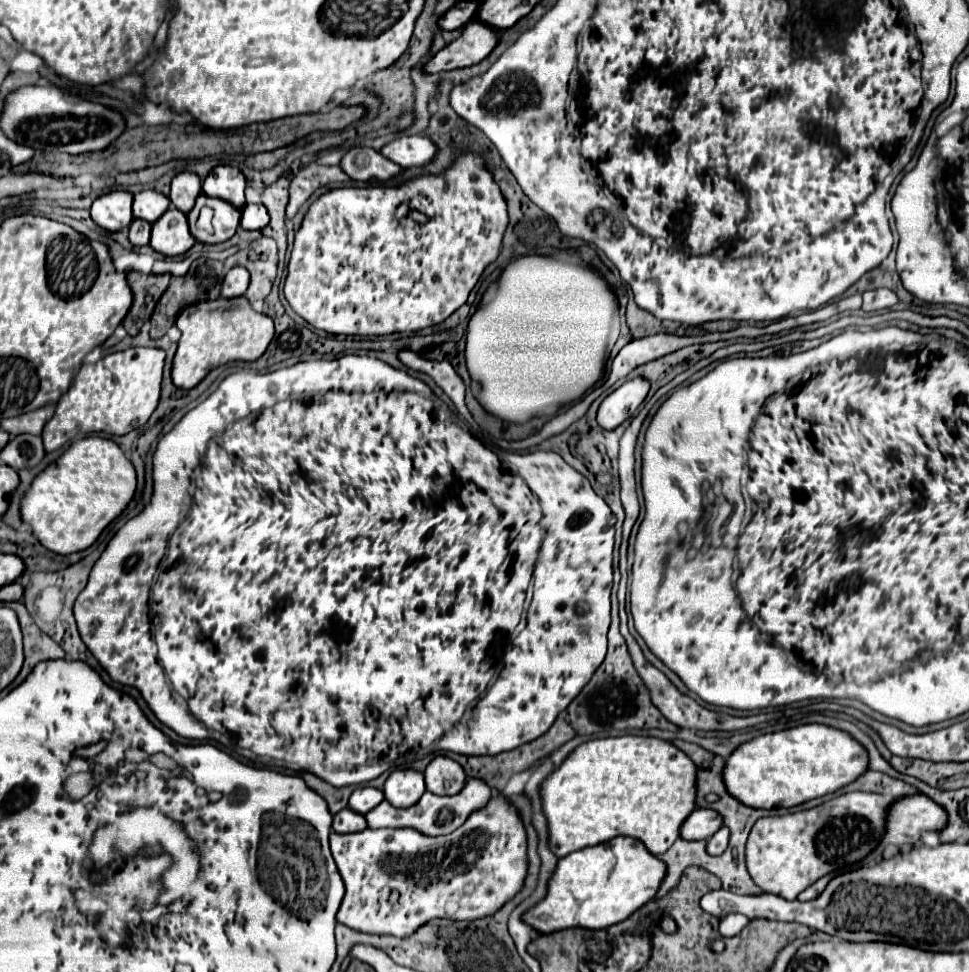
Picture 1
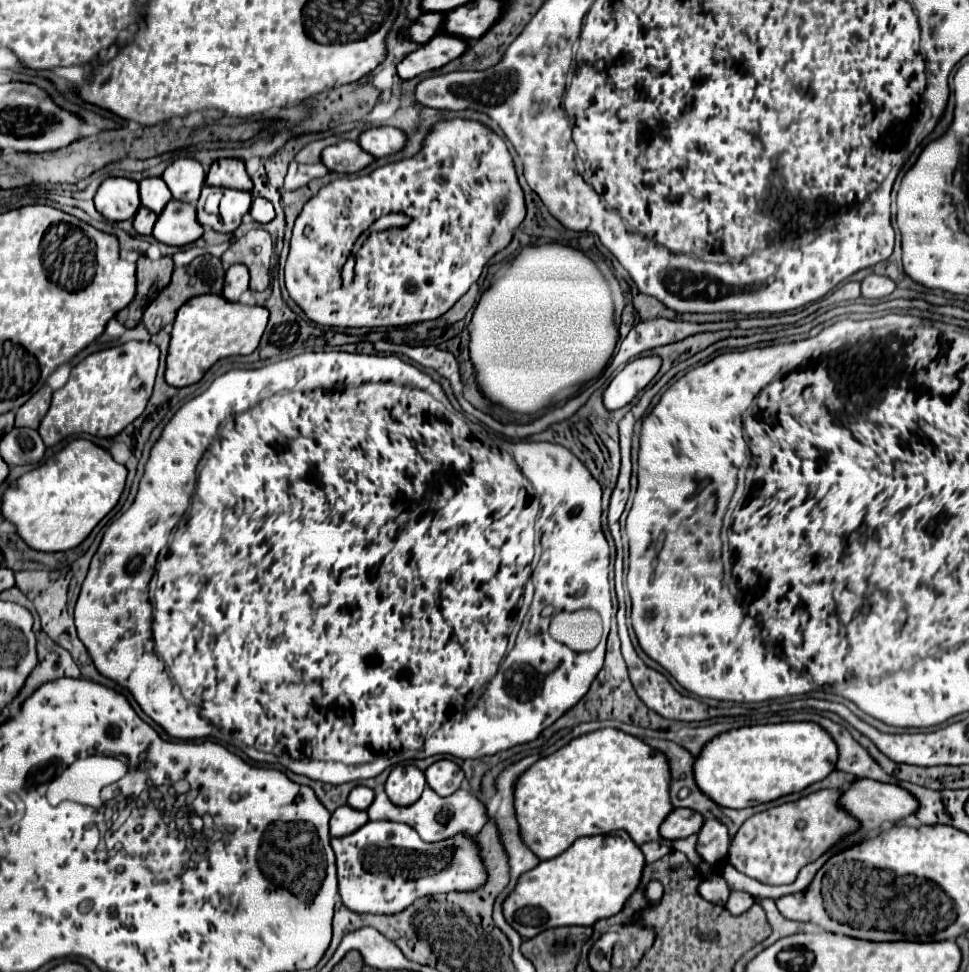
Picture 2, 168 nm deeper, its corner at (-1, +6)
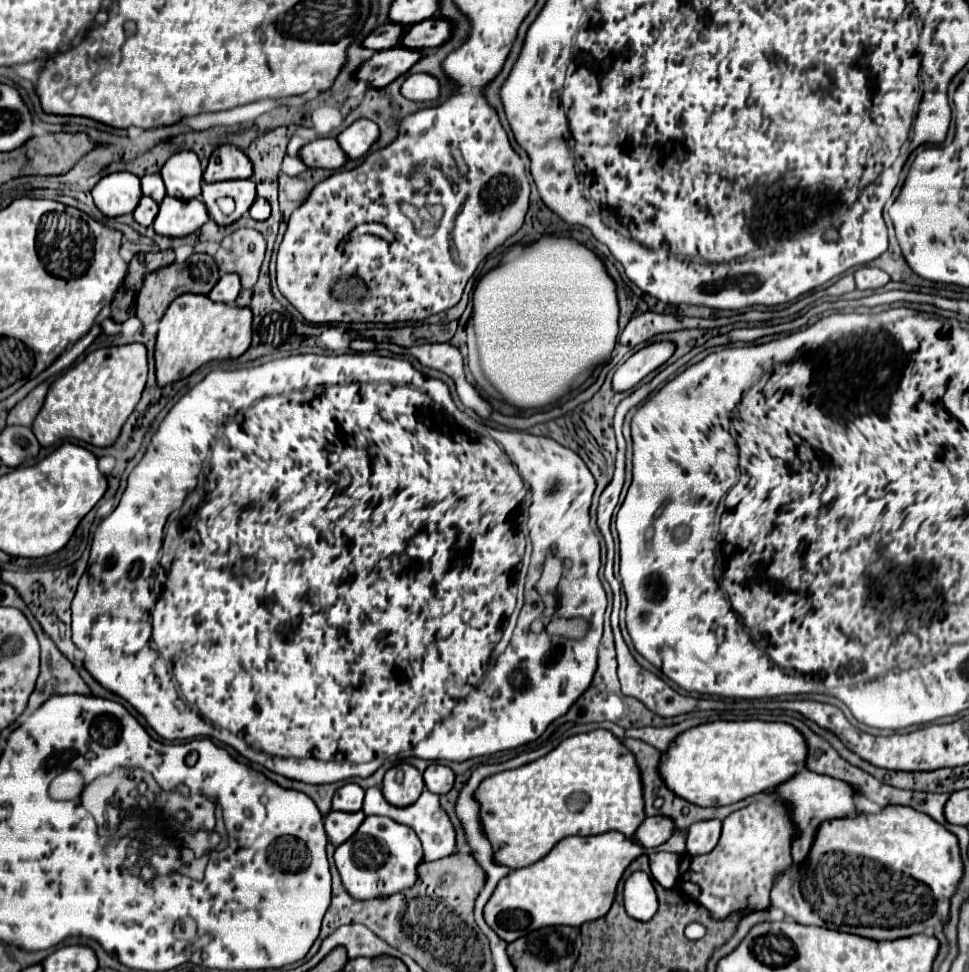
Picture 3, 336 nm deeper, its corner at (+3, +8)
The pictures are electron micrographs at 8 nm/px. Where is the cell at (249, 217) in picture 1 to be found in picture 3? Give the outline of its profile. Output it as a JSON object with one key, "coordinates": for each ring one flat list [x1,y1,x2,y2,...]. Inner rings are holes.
{"coordinates":[[256,198,254,204,252,204,252,208,250,208,250,216,254,220,266,220,270,216,270,204,268,204,268,200]]}

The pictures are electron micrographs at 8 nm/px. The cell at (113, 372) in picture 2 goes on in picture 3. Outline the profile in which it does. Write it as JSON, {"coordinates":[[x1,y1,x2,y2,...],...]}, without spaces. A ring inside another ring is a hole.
{"coordinates":[[124,344,100,348,66,372,62,372,48,390,46,402,32,424,42,446,58,440,76,438,92,446,110,446,118,438,126,418,140,400,148,374,148,352,144,344]]}

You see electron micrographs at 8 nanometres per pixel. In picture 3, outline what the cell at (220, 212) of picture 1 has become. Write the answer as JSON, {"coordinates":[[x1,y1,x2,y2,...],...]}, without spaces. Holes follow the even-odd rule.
{"coordinates":[[228,180,228,182,214,182,214,184,204,184,208,186,208,198,204,196,204,204,208,208,210,218,218,226,228,226,236,222,244,212,250,210,254,198,256,198,256,184,252,180],[222,196,232,196,236,202,236,208,230,216,224,216,222,210,218,208,216,200]]}

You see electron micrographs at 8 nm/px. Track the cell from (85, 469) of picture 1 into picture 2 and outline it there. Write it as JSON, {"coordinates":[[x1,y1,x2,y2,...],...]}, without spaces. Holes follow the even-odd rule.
{"coordinates":[[76,438,66,448,62,448,56,456,48,458,42,466,22,474,18,480,10,482,10,486,2,494,2,516,10,524,14,524,16,534,38,552,64,552,78,546,92,528,118,504,120,494,126,482,126,466,114,462,108,450,92,444,90,440]]}

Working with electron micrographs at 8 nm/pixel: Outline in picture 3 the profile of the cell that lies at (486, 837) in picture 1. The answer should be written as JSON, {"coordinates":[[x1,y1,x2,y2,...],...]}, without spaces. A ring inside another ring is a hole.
{"coordinates":[[368,816,356,834,334,850,334,862,352,898,374,900,412,888,418,882,418,866,424,862,424,850,410,826,398,824,386,816]]}

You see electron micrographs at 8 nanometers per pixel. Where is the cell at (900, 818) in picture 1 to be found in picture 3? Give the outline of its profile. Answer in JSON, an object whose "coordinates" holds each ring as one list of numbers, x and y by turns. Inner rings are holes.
{"coordinates":[[802,770,800,774,796,774,796,778,784,782,784,786,778,786,776,794,780,800,784,800,792,806,792,818,796,818,796,824,800,826,800,838,796,838,796,842,792,842,792,858,796,864,802,864,806,860,806,856,810,854,812,842,816,840,818,828,822,822,834,820,834,818,850,818,860,812,856,808,856,798,860,794,854,786,850,786,848,782,842,782,838,778,828,778,824,774,816,774,810,770]]}

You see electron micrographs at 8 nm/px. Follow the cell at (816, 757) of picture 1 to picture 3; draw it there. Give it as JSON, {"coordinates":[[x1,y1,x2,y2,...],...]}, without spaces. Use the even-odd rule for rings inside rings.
{"coordinates":[[718,720,710,724,700,724,682,732,674,744,664,752,660,762,660,774,664,776,666,786,682,796,684,800,698,806,728,806,740,802,752,794,760,794,764,790,772,790,790,778,794,778,800,770,806,768,808,760,808,744,792,724,786,722,767,722,762,720]]}

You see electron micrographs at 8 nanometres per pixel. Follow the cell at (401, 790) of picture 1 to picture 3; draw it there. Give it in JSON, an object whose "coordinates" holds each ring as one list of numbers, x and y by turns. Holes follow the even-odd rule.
{"coordinates":[[398,764,398,766,390,768,384,776,384,782,382,782,382,794,392,806,414,804,418,800,418,796,422,794,422,790,424,790,422,774,410,764],[398,770,404,772,402,782,396,780]]}

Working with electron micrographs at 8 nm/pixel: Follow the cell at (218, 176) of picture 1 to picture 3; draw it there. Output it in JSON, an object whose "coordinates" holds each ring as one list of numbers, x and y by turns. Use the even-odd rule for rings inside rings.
{"coordinates":[[220,146,204,172,204,182,222,182,222,180,240,180,252,176,252,164,248,156,236,146]]}

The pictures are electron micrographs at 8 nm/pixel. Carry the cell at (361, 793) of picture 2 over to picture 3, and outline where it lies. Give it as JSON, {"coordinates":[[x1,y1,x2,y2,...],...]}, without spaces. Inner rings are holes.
{"coordinates":[[350,782,350,784,344,784,336,792,336,796,332,800,332,810,358,812,358,810,362,810,362,800,364,800,364,790,358,784]]}

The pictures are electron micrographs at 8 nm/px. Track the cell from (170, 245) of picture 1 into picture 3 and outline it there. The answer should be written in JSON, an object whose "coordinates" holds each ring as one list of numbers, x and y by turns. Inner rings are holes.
{"coordinates":[[166,196,160,204,160,212,152,224,154,232,160,236,182,238,200,230,208,220,206,206,200,200,178,200]]}

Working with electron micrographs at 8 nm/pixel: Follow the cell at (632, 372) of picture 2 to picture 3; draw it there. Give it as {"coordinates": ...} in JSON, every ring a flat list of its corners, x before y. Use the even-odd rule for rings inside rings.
{"coordinates":[[656,342,638,350,614,372,612,390,614,392,632,390,642,378,646,378,650,372,662,366,670,356,672,356,672,342]]}

